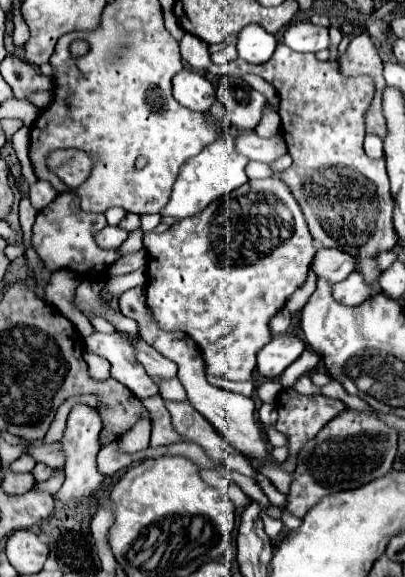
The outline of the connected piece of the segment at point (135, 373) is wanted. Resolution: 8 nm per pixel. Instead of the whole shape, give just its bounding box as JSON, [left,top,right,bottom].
[86,333,158,399]

